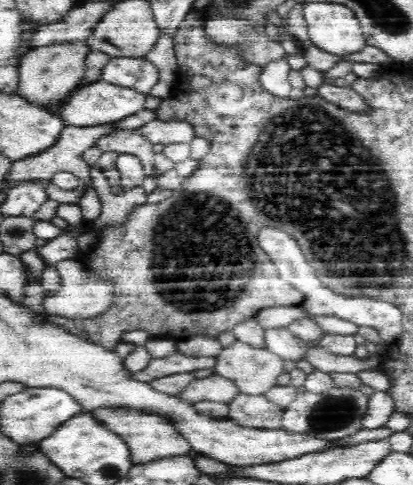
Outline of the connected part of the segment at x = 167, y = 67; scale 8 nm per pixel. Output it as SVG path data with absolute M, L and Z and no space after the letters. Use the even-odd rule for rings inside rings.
M160 34L157 44L144 58L159 70L159 82L149 92L149 96L169 99L177 82L175 72L178 69L178 63L175 57L174 39L166 34Z

